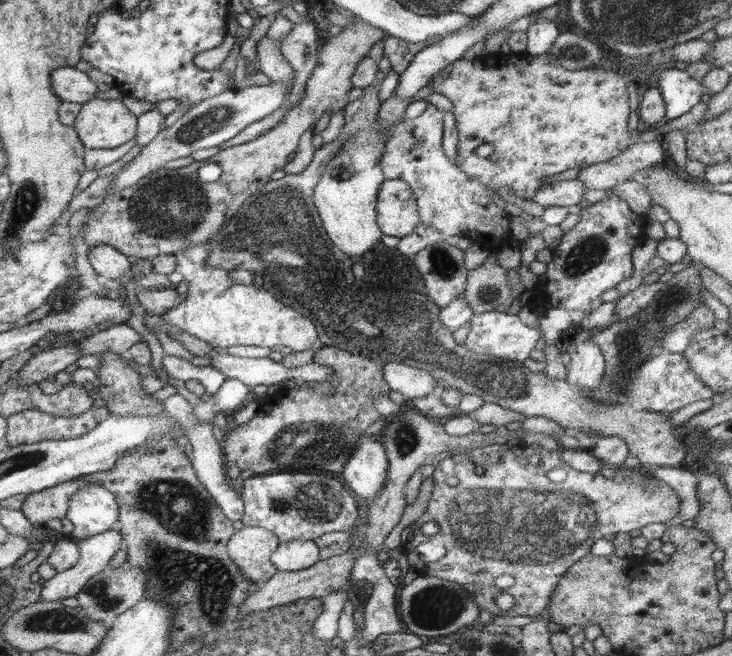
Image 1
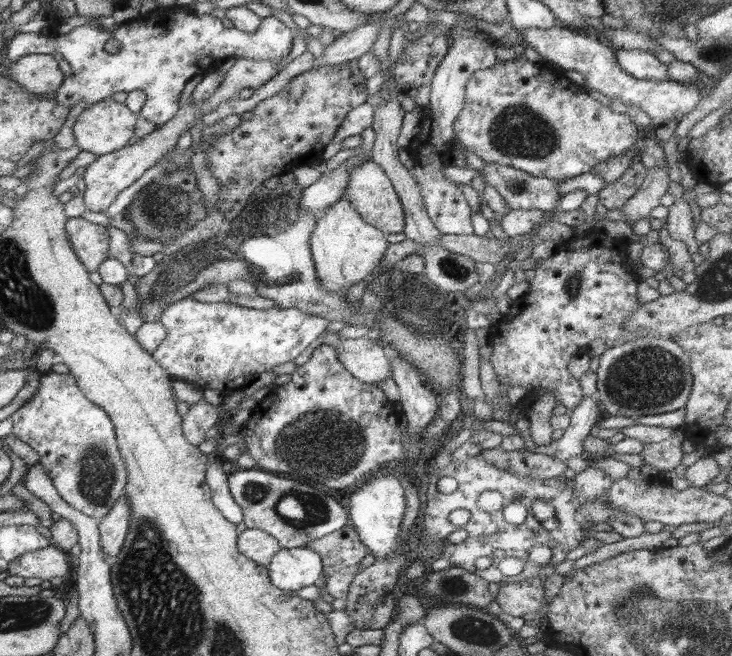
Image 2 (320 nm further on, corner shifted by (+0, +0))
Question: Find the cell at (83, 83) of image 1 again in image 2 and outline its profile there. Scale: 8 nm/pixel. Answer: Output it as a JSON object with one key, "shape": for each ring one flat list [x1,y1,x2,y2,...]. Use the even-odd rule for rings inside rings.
{"shape":[[49,54,26,55,11,62,3,71,27,92,45,95,58,91,64,84,65,74,63,68,58,68,58,63]]}

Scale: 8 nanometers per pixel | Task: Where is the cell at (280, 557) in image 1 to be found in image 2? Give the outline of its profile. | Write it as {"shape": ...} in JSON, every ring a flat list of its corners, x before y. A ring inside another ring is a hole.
{"shape":[[308,547,280,549,268,565,271,583,282,590,312,586,323,572,321,556]]}

